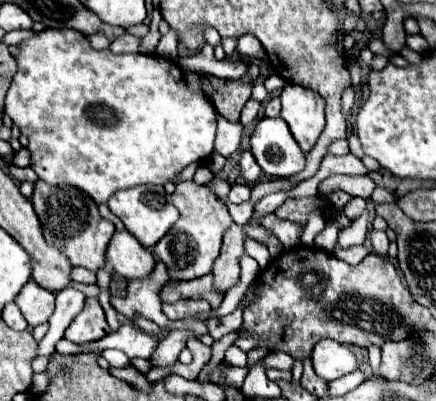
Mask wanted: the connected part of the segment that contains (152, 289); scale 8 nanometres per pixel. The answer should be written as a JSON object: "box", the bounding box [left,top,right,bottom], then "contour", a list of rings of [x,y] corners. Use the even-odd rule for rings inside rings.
{"box":[115,262,173,330],"contour":[[[157,262],[155,270],[151,276],[143,278],[143,280],[129,280],[129,290],[125,298],[117,298],[115,310],[121,312],[125,318],[133,318],[135,314],[153,320],[155,324],[159,324],[165,330],[173,328],[173,322],[169,318],[165,318],[165,314],[161,312],[161,300],[159,300],[159,288],[169,280],[167,268],[165,264]]]}

